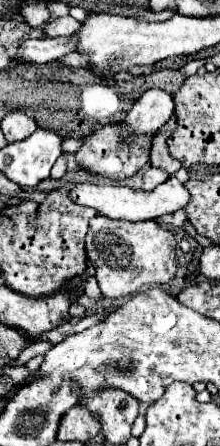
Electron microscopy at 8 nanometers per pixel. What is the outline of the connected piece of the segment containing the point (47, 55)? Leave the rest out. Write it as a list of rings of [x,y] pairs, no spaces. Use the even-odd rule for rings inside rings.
[[[73,35],[69,37],[47,37],[47,39],[29,39],[17,53],[17,61],[23,63],[49,63],[63,59],[73,53]]]

